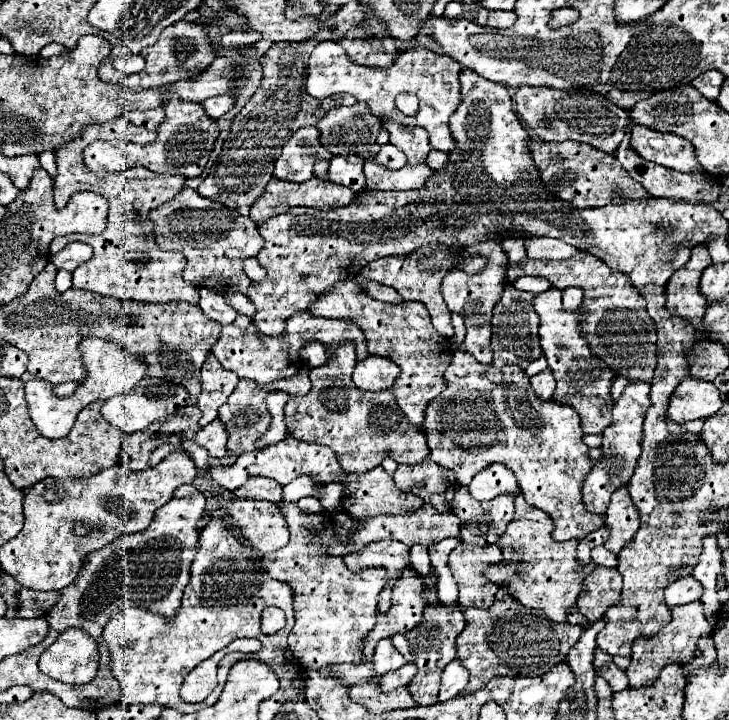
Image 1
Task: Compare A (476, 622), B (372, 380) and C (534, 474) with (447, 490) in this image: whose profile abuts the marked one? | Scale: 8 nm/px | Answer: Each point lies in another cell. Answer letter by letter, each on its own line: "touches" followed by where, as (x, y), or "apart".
A: apart
B: apart
C: touches (445, 467)

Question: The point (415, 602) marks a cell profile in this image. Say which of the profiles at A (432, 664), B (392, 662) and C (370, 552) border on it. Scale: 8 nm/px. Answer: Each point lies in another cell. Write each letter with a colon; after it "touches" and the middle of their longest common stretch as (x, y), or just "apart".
A: touches (420, 624)
B: touches (376, 644)
C: touches (402, 575)

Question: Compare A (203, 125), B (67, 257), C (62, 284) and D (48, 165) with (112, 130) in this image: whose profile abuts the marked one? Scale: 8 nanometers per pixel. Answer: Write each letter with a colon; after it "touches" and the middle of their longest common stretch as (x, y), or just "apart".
A: touches (126, 168)
B: touches (78, 241)
C: touches (71, 280)
D: touches (56, 166)

